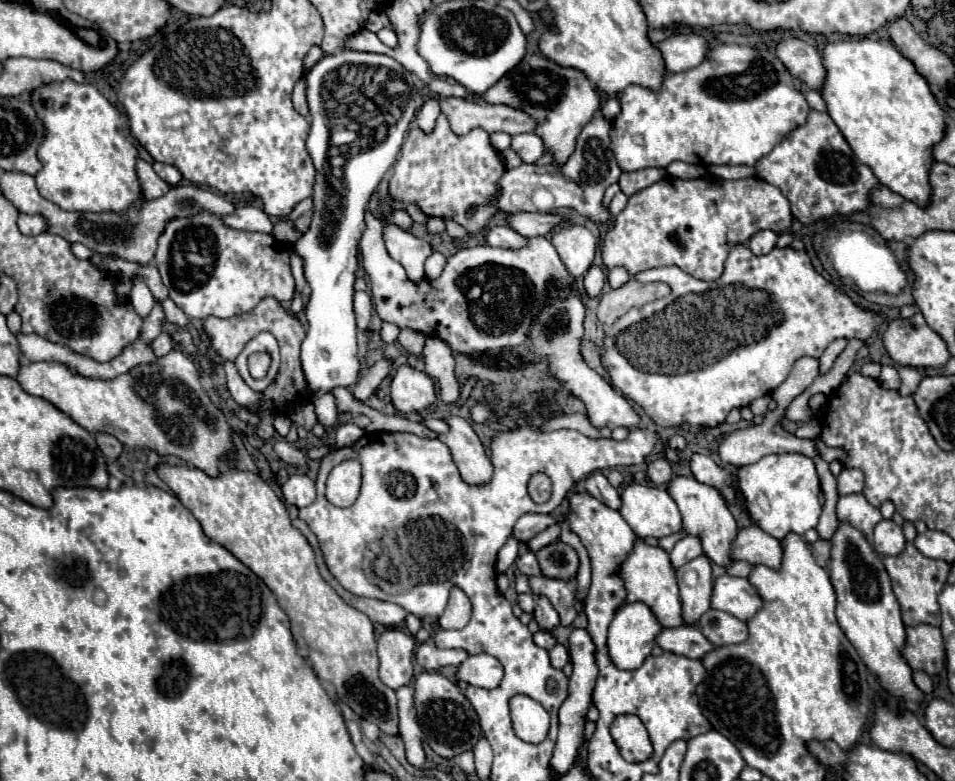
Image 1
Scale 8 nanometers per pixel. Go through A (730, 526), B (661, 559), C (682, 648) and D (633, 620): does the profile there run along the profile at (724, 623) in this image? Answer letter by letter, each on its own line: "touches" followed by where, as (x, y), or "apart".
A: apart
B: apart
C: touches (705, 636)
D: apart

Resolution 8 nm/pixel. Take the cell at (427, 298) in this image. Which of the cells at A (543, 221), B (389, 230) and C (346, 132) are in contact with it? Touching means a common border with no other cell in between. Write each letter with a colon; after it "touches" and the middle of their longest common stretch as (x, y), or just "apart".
A: touches (537, 236)
B: touches (397, 260)
C: touches (362, 229)

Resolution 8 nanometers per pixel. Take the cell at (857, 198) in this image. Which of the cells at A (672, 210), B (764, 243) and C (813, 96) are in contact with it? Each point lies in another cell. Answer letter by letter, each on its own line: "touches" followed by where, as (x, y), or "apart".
A: touches (780, 192)
B: apart
C: touches (817, 110)

